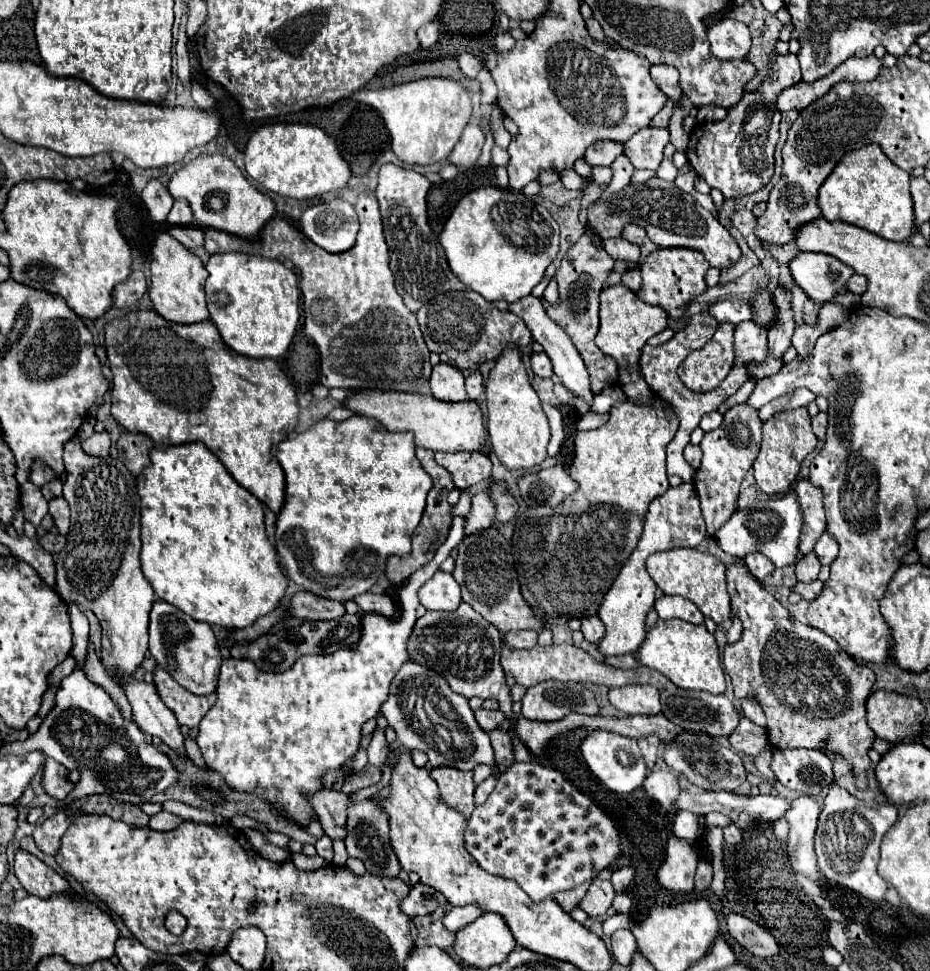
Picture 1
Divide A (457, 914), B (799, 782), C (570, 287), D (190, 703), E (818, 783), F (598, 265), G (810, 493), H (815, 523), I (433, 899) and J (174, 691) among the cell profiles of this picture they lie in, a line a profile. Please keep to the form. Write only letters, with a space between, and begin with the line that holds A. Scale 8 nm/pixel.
A
B E
C F
D J
G H
I

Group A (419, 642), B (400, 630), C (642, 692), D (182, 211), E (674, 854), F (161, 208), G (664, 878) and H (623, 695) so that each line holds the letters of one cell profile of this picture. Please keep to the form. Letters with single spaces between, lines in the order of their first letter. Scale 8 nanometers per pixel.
A
B
C H
D
E G
F

